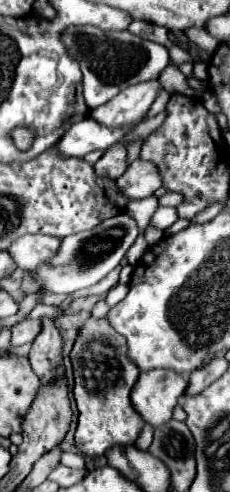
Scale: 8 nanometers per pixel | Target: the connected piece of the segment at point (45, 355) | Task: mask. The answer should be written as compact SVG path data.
M41 317L41 333L35 337L29 361L41 381L49 381L61 367L61 335L53 317Z

